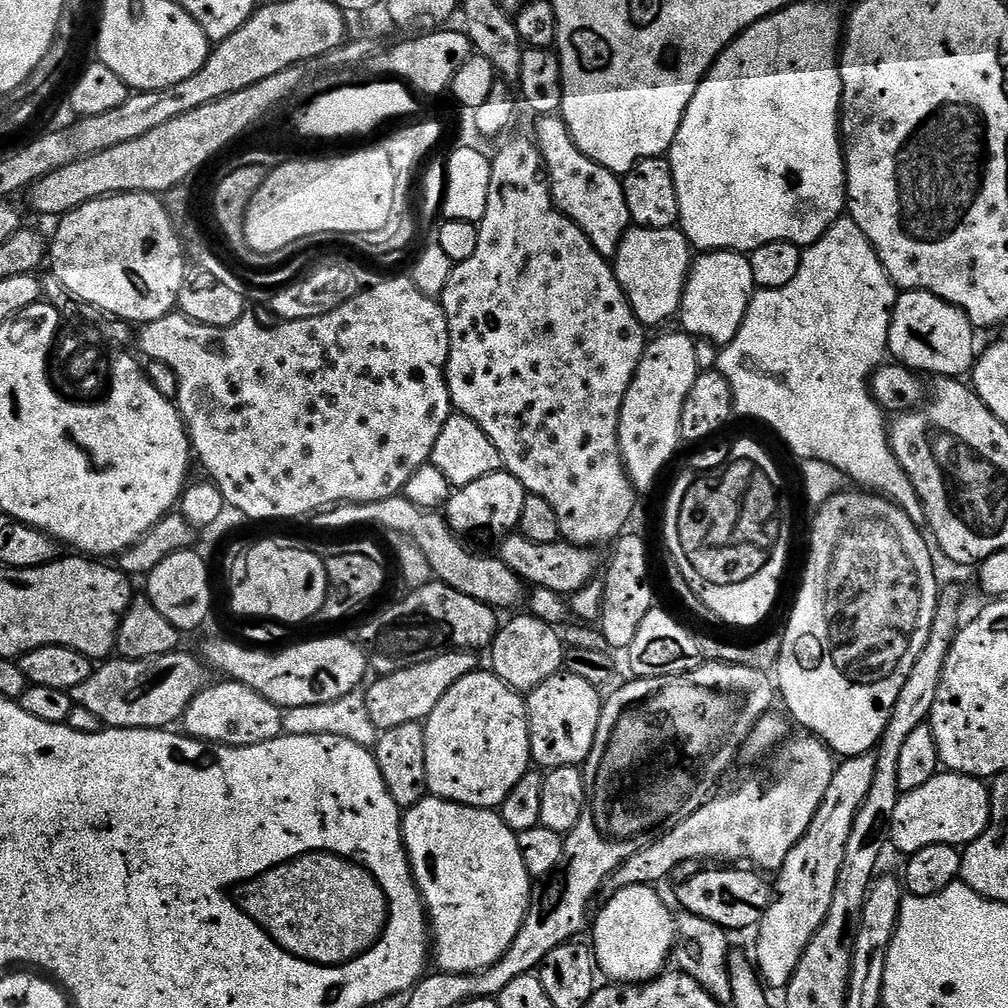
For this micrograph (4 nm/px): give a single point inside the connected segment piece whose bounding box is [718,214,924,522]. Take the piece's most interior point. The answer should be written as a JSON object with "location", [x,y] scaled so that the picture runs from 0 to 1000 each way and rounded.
{"location":[795,359]}

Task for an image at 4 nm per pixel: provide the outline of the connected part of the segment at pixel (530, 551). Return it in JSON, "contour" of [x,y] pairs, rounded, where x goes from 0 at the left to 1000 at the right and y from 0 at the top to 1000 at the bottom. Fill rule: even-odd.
{"contour":[[[505,530],[495,537],[494,555],[510,569],[514,569],[521,580],[528,583],[541,583],[550,585],[561,593],[566,592],[568,587],[577,585],[592,570],[591,552],[587,544],[574,544],[572,540],[553,538],[539,540],[538,538],[526,538],[521,532]]]}

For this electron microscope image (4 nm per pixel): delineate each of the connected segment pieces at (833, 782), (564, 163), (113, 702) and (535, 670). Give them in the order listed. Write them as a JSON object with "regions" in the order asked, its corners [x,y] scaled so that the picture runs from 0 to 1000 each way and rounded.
{"regions":[[[[868,749],[842,750],[834,753],[829,760],[827,772],[823,772],[823,780],[819,783],[819,790],[804,815],[804,823],[780,847],[780,855],[768,869],[768,888],[763,892],[762,901],[749,922],[750,944],[748,955],[753,963],[755,972],[763,981],[781,981],[786,973],[788,962],[800,942],[800,938],[808,931],[808,927],[815,919],[819,907],[823,907],[823,894],[827,891],[827,879],[831,879],[831,863],[835,863],[835,847],[839,847],[839,831],[843,831],[843,819],[859,788],[863,786],[863,776],[867,772]]],[[[555,114],[539,116],[535,122],[530,139],[540,157],[540,166],[548,185],[548,199],[557,212],[565,216],[575,225],[577,232],[585,236],[593,252],[601,256],[610,255],[613,240],[617,240],[627,222],[616,176],[577,153]]],[[[176,645],[169,649],[161,649],[153,653],[140,655],[125,655],[122,653],[107,653],[102,656],[81,677],[81,681],[73,681],[70,685],[71,696],[74,701],[89,704],[96,712],[109,722],[162,722],[170,723],[174,716],[182,715],[185,700],[192,696],[192,692],[207,678],[208,667],[197,650],[189,651],[184,645]]],[[[527,609],[512,611],[501,619],[499,616],[486,640],[486,665],[510,686],[517,688],[529,687],[531,683],[538,681],[538,677],[542,677],[548,671],[557,670],[560,663],[562,638],[560,639],[559,633],[552,627],[555,626],[549,620],[538,617]]]]}

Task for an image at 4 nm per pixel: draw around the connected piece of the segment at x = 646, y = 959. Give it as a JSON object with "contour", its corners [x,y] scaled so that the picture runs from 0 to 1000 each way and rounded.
{"contour":[[[634,877],[613,883],[613,887],[598,894],[597,900],[595,906],[590,906],[585,921],[590,959],[612,976],[638,976],[650,972],[660,963],[662,956],[659,955],[664,954],[671,935],[671,914],[664,898],[653,889],[650,880]]]}

